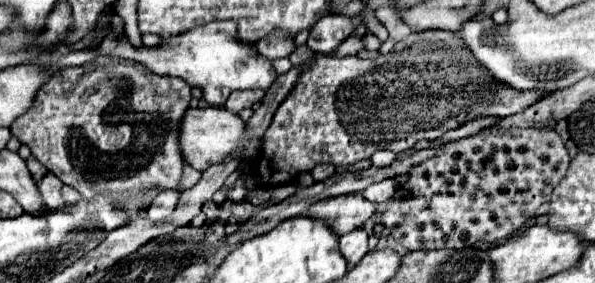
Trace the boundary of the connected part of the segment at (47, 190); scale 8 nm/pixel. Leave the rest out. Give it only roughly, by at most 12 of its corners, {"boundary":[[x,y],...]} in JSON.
{"boundary":[[53,173],[37,183],[50,209],[67,204],[61,193],[63,183]]}

